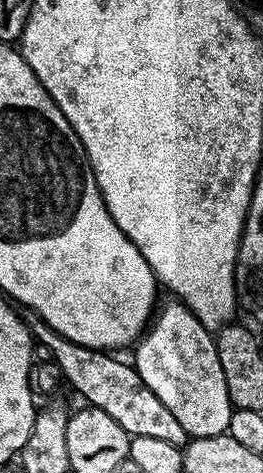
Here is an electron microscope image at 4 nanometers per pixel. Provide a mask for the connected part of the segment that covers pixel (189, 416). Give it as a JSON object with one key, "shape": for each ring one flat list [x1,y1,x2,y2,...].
{"shape":[[177,300,157,309,151,326,135,345,136,354,132,364,141,380,156,394,160,402,170,410,190,438,207,438,229,431,233,406,220,365,217,341,196,315]]}

